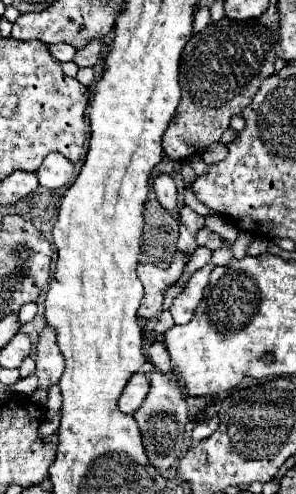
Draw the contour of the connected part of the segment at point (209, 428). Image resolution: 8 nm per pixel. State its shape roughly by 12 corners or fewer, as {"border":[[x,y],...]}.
{"border":[[219,418],[197,424],[191,440],[209,438],[219,426]]}

